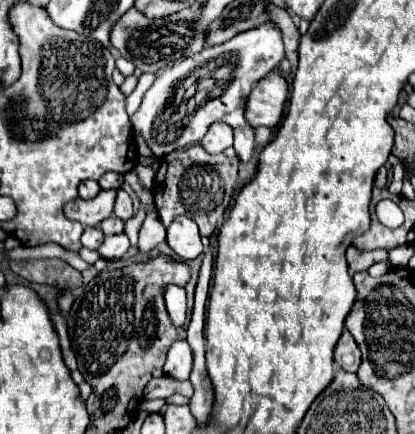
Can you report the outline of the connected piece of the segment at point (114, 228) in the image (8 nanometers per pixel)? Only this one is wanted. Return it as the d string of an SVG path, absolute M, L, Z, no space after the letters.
M108 217L100 223L100 229L104 231L104 235L116 235L124 231L124 221L118 217Z

